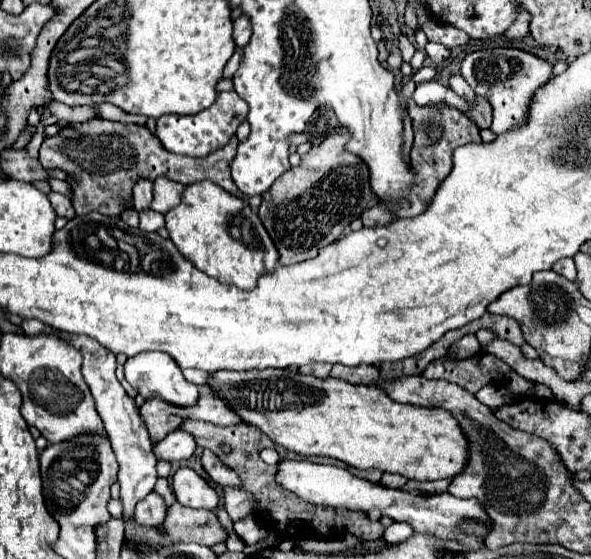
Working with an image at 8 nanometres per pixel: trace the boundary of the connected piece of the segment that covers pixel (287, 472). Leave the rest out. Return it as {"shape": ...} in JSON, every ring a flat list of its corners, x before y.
{"shape":[[281,461,277,471,277,483,285,487,287,491,295,493,299,499,315,505,327,505,327,507,345,507,351,511,365,511,379,509,383,515,391,517,393,521,405,521,413,527,413,531,419,533,431,533,443,539,455,539,457,537,457,525,463,519,481,519,489,523,489,517,485,515,481,503,477,499,459,499,451,493,441,495,415,495,403,489,389,489,379,483,359,479,351,475,347,469,333,467,333,465,317,465,311,461]]}

